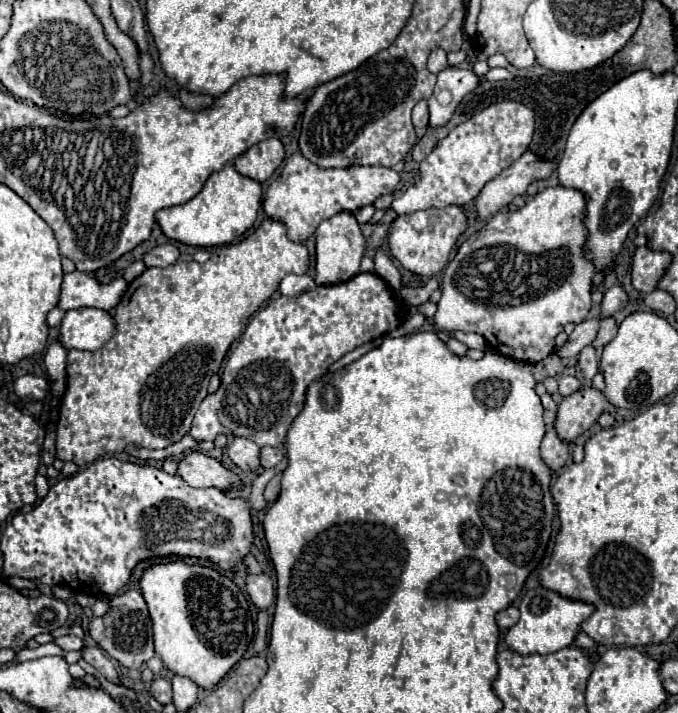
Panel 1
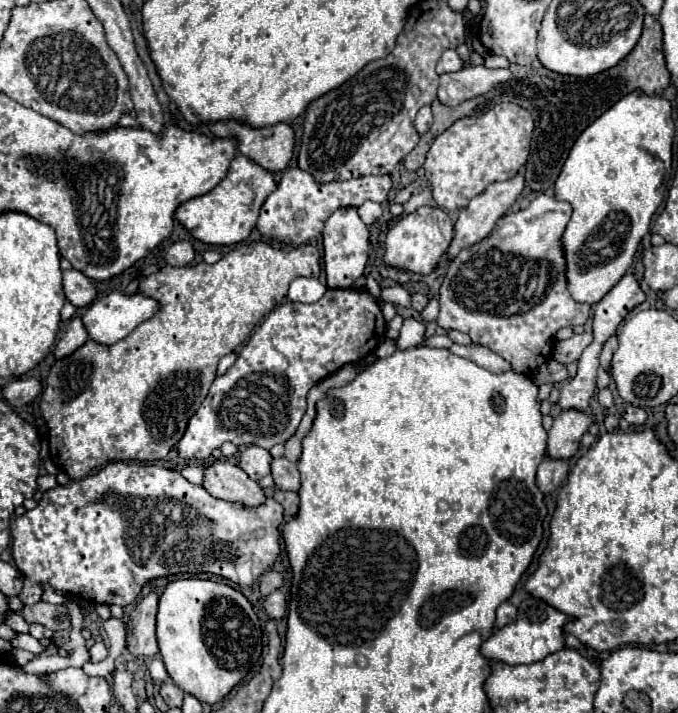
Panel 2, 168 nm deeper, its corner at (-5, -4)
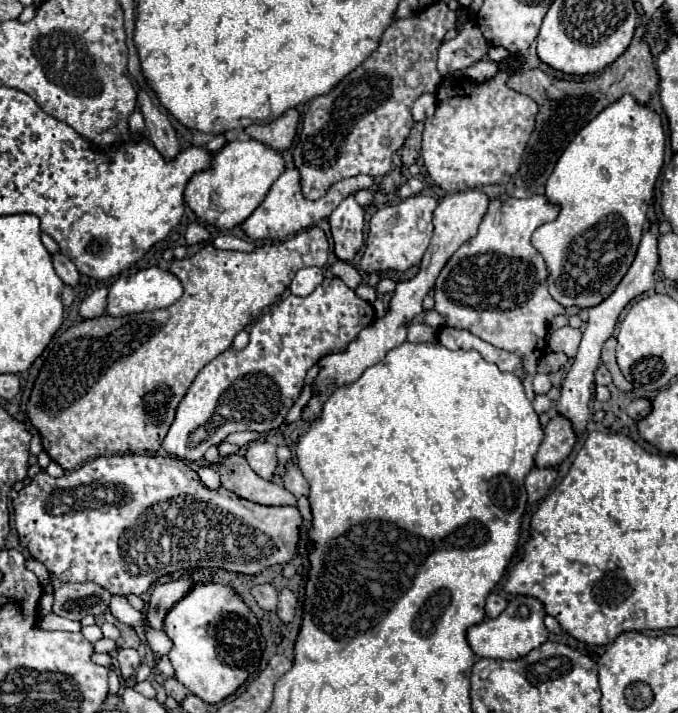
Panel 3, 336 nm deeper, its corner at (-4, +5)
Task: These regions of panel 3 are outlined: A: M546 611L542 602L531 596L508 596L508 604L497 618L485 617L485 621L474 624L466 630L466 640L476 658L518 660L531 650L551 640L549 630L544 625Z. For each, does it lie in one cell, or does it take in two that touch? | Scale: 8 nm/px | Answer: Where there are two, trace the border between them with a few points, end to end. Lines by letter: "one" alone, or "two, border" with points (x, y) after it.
A: one

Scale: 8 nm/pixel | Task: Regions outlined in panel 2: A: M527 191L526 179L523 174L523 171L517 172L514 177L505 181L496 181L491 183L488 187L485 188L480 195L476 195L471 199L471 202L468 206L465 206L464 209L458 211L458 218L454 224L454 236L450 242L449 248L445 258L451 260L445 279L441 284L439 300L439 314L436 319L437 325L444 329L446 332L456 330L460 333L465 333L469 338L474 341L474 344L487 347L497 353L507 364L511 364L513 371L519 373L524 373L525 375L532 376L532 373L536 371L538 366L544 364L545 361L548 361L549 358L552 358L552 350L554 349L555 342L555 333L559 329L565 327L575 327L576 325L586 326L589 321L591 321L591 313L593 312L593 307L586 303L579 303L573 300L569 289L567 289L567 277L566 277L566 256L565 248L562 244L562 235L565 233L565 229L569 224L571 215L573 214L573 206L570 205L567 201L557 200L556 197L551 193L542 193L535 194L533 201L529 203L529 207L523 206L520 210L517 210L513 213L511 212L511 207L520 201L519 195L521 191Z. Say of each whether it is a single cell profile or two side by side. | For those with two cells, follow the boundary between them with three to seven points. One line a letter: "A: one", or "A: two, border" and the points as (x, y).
A: two, border (510, 211), (496, 221), (488, 234), (469, 246), (465, 246), (451, 260)

